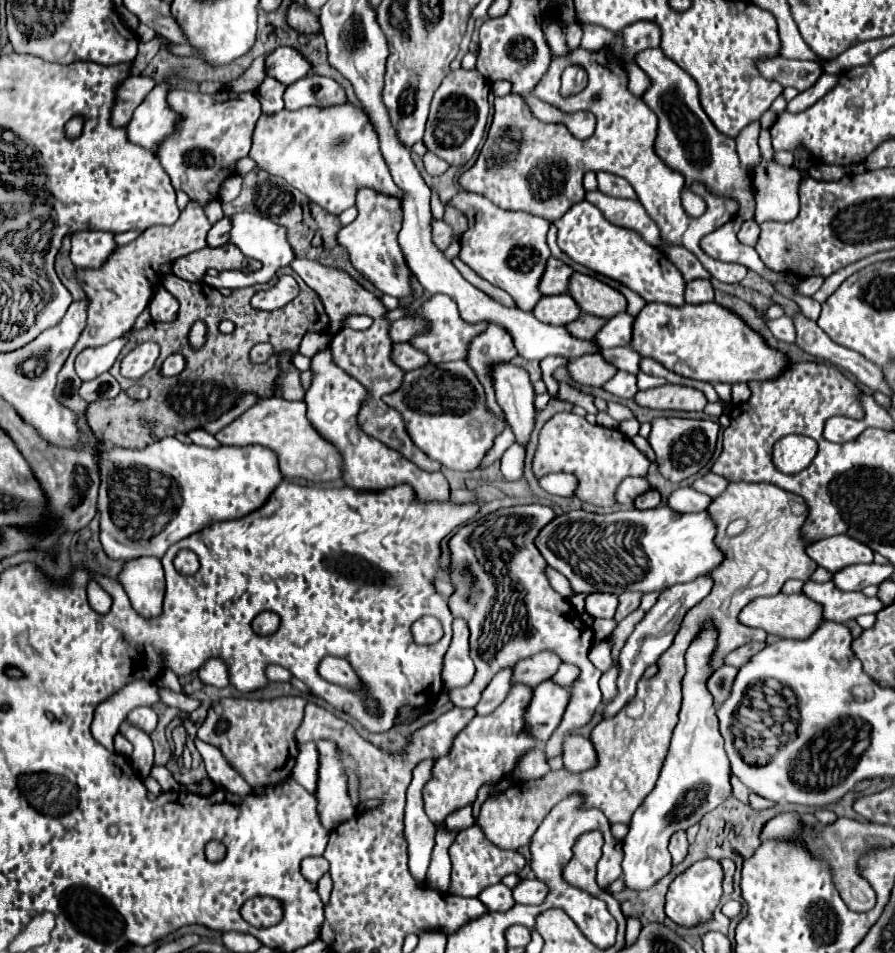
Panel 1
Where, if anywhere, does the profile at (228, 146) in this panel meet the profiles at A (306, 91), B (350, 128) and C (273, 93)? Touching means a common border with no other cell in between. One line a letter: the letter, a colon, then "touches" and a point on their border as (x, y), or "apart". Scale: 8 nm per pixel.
A: apart
B: touches (252, 133)
C: touches (259, 102)

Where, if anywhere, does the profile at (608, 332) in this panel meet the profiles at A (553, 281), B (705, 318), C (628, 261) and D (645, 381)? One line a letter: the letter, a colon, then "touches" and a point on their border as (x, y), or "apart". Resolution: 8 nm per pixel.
A: apart
B: touches (632, 330)
C: apart
D: apart

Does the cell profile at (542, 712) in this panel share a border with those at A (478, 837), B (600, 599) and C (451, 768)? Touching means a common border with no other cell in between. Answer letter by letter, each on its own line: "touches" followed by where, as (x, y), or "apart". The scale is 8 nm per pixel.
A: apart
B: apart
C: touches (525, 720)

